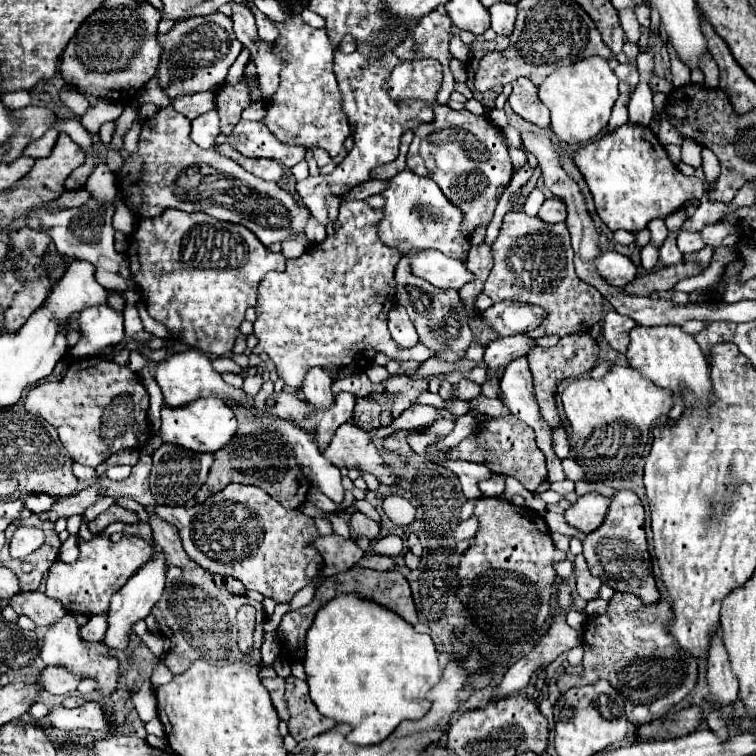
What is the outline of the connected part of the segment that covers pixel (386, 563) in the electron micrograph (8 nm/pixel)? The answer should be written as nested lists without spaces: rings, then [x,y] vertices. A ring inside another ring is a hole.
[[[364,555],[360,561],[358,561],[360,567],[368,567],[368,569],[378,569],[378,571],[390,571],[396,567],[396,561],[392,557],[386,557],[386,555]]]

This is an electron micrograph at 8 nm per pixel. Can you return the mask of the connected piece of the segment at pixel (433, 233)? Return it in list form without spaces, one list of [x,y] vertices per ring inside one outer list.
[[[406,169],[386,179],[386,189],[380,195],[386,203],[382,207],[384,217],[378,223],[378,235],[386,245],[396,247],[400,253],[408,253],[410,249],[438,249],[454,259],[468,253],[470,243],[460,233],[462,213],[444,197],[430,177],[418,177],[414,171]]]

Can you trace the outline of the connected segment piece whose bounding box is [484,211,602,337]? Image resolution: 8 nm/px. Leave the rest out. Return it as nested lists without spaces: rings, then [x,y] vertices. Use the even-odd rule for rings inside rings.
[[[510,211],[498,239],[492,245],[494,267],[484,283],[484,293],[494,301],[510,299],[546,309],[542,327],[546,335],[570,335],[592,329],[602,319],[602,295],[598,289],[578,279],[574,271],[574,253],[566,223],[546,223],[540,217],[530,217],[524,211]],[[592,291],[592,295],[590,295]]]

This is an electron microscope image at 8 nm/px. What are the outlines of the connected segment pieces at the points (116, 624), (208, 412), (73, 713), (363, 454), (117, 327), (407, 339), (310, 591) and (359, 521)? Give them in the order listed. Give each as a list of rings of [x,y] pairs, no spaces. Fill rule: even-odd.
[[[154,547],[154,553],[152,553],[150,561],[146,561],[146,565],[142,565],[142,569],[138,569],[138,573],[134,573],[134,577],[130,577],[126,581],[126,585],[110,601],[108,631],[106,631],[106,637],[104,637],[104,643],[108,647],[124,649],[128,645],[132,623],[138,621],[138,619],[144,619],[150,613],[150,609],[154,607],[154,603],[162,597],[164,577],[166,577],[166,553],[160,547]]]
[[[198,399],[192,401],[186,407],[162,407],[162,427],[158,431],[160,439],[164,443],[172,443],[172,445],[180,445],[186,447],[190,451],[198,451],[198,453],[214,453],[218,449],[222,449],[238,431],[238,419],[232,411],[230,405],[226,405],[222,399]]]
[[[84,703],[76,709],[66,709],[62,705],[50,707],[46,721],[60,729],[60,731],[78,731],[78,729],[90,729],[90,731],[100,731],[108,733],[108,721],[104,719],[104,711],[98,703]]]
[[[354,423],[340,425],[322,455],[336,467],[356,467],[360,471],[372,473],[378,481],[386,485],[398,483],[398,477],[384,465],[368,433],[358,429]]]
[[[108,305],[88,307],[78,313],[76,321],[82,335],[80,341],[70,349],[70,355],[76,359],[98,355],[124,337],[122,313],[116,313]]]
[[[394,305],[390,309],[390,313],[388,313],[388,329],[392,333],[392,339],[402,347],[414,347],[418,343],[416,329],[414,329],[412,321],[408,319],[406,309],[402,309],[402,305]]]
[[[314,583],[306,585],[306,587],[290,601],[290,609],[298,609],[298,607],[302,607],[302,605],[308,605],[308,603],[312,601],[312,597],[314,597],[314,591],[316,591],[316,585],[314,585]]]
[[[354,513],[352,519],[350,519],[350,527],[354,529],[356,535],[360,537],[368,537],[368,539],[376,539],[380,535],[380,523],[372,521],[370,517],[362,515],[362,513]]]

